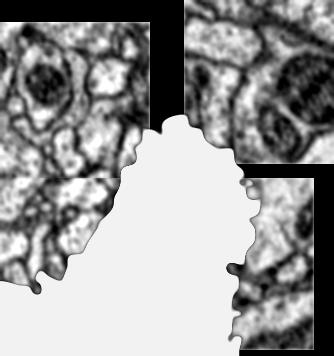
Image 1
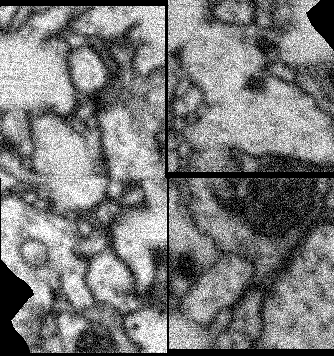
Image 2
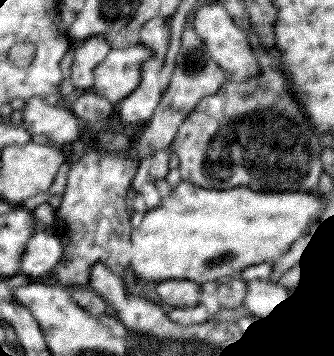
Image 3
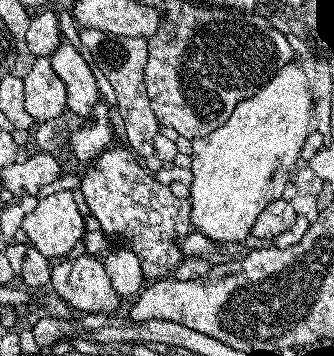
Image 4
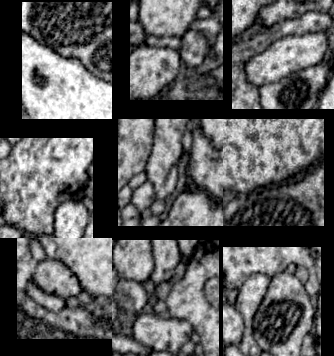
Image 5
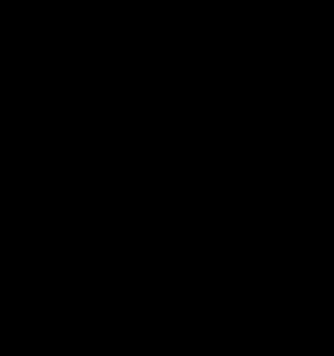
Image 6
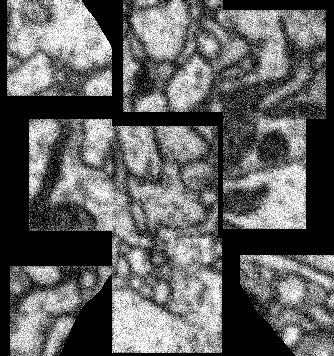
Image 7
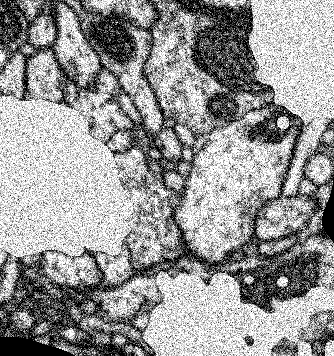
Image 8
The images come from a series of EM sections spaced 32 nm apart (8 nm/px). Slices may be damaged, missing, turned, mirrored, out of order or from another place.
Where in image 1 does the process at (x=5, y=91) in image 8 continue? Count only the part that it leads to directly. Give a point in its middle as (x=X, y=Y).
(x=73, y=164)

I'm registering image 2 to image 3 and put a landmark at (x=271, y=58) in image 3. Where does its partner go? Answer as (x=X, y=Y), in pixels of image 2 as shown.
(x=260, y=285)

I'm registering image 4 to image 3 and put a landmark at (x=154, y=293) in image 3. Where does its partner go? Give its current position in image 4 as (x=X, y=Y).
(x=255, y=239)

